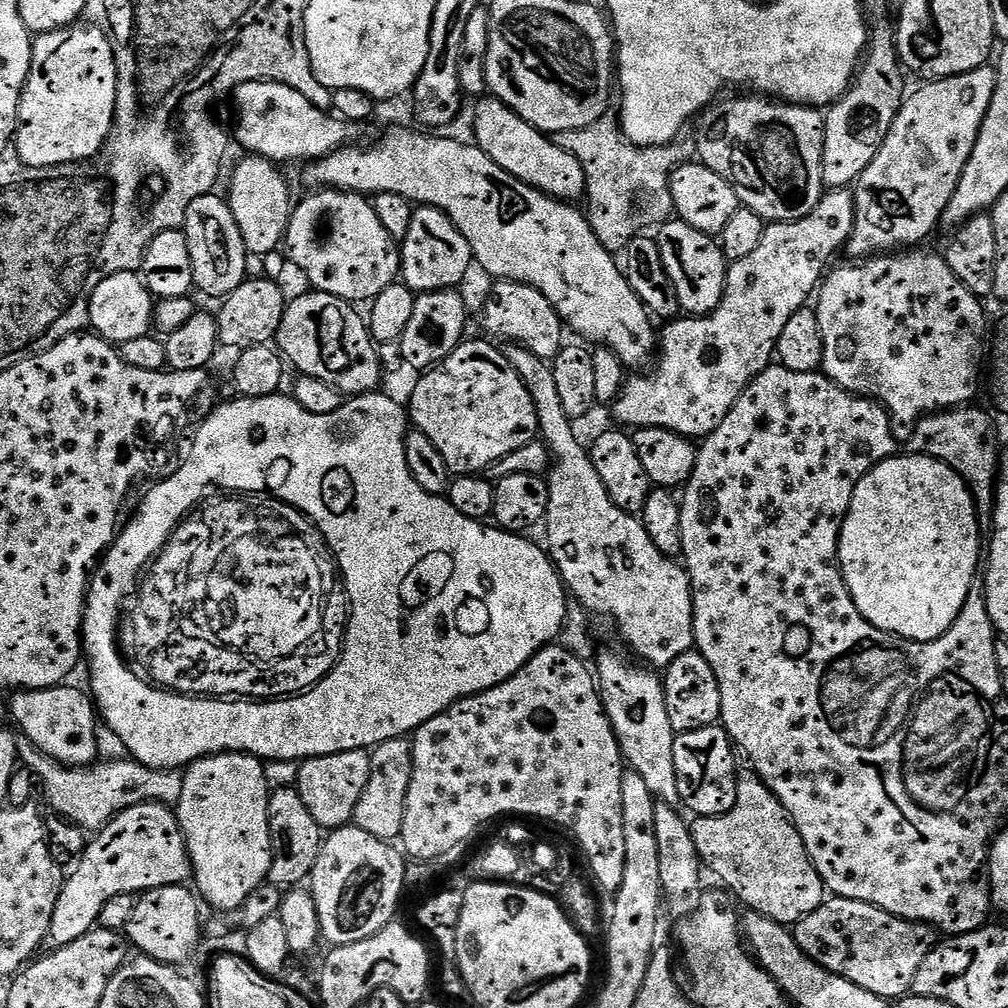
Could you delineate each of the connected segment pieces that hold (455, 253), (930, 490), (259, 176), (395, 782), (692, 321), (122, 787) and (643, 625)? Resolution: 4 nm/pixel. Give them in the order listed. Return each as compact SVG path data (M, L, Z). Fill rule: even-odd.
M420 206L413 211L410 234L406 234L399 249L402 283L415 294L459 289L468 271L474 268L470 242L462 238L451 218L437 208Z
M897 454L890 459L883 460L880 464L873 465L871 471L855 487L851 498L850 510L847 511L843 528L840 531L837 560L840 563L844 584L847 586L849 594L851 594L852 601L858 606L859 612L863 614L867 621L874 625L875 628L882 629L883 632L900 636L904 640L924 643L941 637L953 625L958 613L961 612L962 606L968 597L969 588L978 574L978 560L980 558L981 561L982 558L982 540L980 544L982 529L977 518L976 502L965 481L952 467L946 466L941 460L934 459L932 456L904 455Z
M256 155L243 158L232 174L228 201L235 221L238 222L244 248L249 255L262 258L281 247L287 235L292 201L290 202L288 184L281 174L283 171L273 161Z
M407 739L387 740L376 745L370 752L370 778L362 798L352 815L352 824L374 834L374 838L396 842L400 839L402 818L406 814L406 794L412 777L412 746Z
M847 187L834 188L825 191L818 206L814 206L814 210L806 214L806 218L785 224L769 223L757 248L747 258L731 261L728 276L724 280L724 297L711 314L685 315L663 325L664 332L662 328L658 336L660 361L656 364L656 372L636 376L633 380L632 377L625 379L623 390L611 405L610 411L620 423L617 425L627 426L632 430L665 428L689 438L703 438L711 434L720 425L722 418L730 414L734 402L738 402L748 383L773 363L776 343L786 322L790 322L796 311L813 299L833 263L832 255L847 245L855 213L855 195Z
M23 738L16 741L16 755L19 763L23 767L25 764L40 779L44 796L52 807L51 811L83 830L99 830L106 827L119 812L130 806L150 803L175 806L182 798L184 772L180 770L147 768L145 764L131 758L108 760L105 764L96 762L83 768L70 768L59 764L57 760L51 760Z
M504 342L499 345L500 353L514 366L514 374L522 378L522 386L530 390L530 398L534 402L534 410L538 414L539 435L548 448L552 461L546 473L548 482L548 544L547 551L552 557L556 571L564 587L589 613L597 612L600 616L609 616L616 623L616 632L641 656L645 665L656 670L663 670L682 654L693 651L692 638L692 587L688 577L688 569L673 557L664 556L654 542L650 542L650 534L646 534L643 519L633 513L622 510L606 494L606 486L602 486L602 478L598 478L598 470L594 470L589 449L580 445L576 437L574 422L566 414L562 402L558 399L558 390L554 383L554 370L551 363L538 358L521 344Z

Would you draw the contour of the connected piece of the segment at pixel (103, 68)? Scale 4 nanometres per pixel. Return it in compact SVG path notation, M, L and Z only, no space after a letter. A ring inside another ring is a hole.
M77 22L70 28L42 32L32 41L32 65L20 99L14 147L20 159L35 168L87 162L100 155L102 145L112 132L112 121L116 118L118 57L103 27L83 28L82 25Z

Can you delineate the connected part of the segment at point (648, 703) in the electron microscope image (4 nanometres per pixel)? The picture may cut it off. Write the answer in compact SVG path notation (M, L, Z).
M601 651L594 660L600 700L604 703L604 713L610 718L616 740L620 743L625 765L631 771L642 774L650 794L659 803L676 806L680 804L680 795L678 778L674 774L674 733L670 726L670 714L666 710L664 686L655 671L636 664L631 664L616 652Z

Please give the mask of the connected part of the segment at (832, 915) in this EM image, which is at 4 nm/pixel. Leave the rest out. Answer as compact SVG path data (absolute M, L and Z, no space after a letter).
M839 898L825 899L824 904L814 910L814 914L802 918L795 925L794 935L800 949L814 962L834 974L850 978L854 986L862 986L862 990L870 990L870 994L878 994L893 1002L909 995L918 966L922 966L926 954L930 954L930 950L938 943L937 933L927 924L914 924L866 902Z

